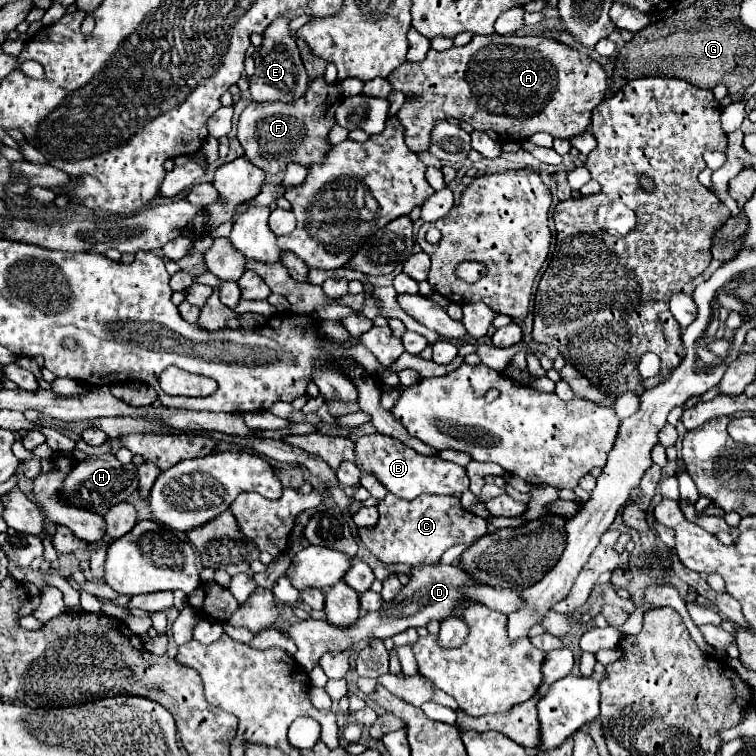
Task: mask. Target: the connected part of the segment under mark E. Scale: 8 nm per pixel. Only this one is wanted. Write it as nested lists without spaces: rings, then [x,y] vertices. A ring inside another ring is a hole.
[[[279,17],[265,33],[263,33],[263,45],[259,49],[259,55],[255,59],[255,75],[249,79],[251,97],[255,103],[267,103],[267,101],[283,101],[289,103],[293,99],[299,99],[309,85],[307,71],[301,63],[299,49],[295,43],[295,37],[289,31],[289,19]]]

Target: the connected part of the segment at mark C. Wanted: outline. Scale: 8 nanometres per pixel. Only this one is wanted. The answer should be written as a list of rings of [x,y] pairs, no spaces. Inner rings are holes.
[[[387,493],[377,509],[377,525],[361,527],[359,539],[385,565],[437,563],[441,555],[455,543],[471,545],[489,531],[487,521],[463,509],[459,497],[453,495],[419,495],[413,501],[405,501],[393,493]]]

